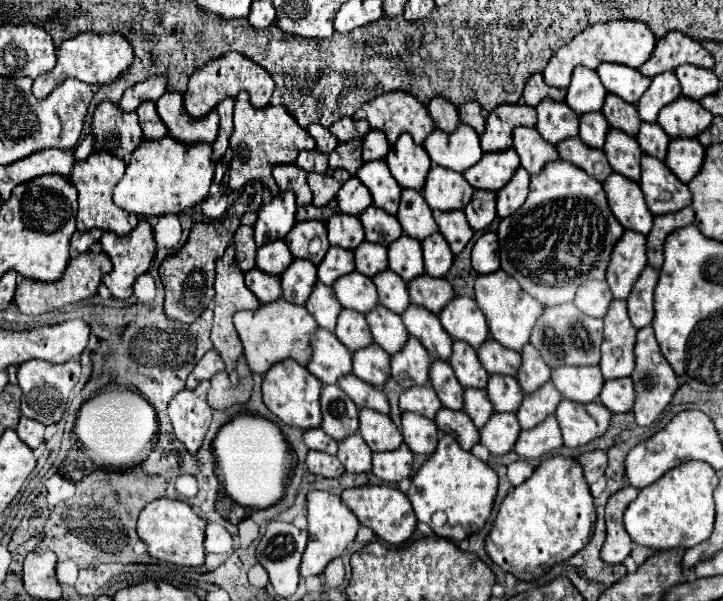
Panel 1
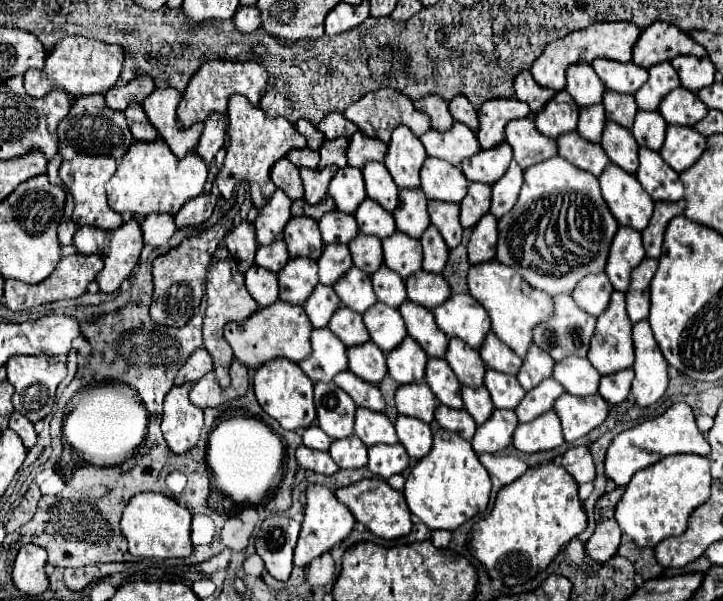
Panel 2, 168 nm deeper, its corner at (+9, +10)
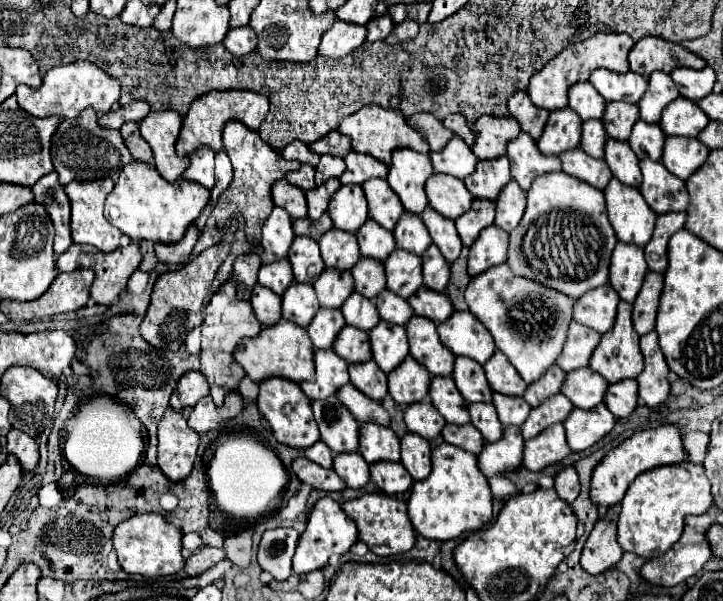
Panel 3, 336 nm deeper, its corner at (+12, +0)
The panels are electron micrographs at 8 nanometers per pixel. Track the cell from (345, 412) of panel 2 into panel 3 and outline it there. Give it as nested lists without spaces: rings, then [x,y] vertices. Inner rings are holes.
[[[336,395],[312,401],[312,411],[320,427],[322,441],[334,453],[352,453],[358,449],[358,423],[352,419],[352,413],[336,399]]]

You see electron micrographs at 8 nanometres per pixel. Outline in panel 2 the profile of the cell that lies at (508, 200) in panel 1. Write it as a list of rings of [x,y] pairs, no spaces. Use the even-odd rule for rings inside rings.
[[[511,161],[507,173],[491,187],[493,189],[493,199],[491,199],[491,213],[495,217],[503,217],[503,213],[511,211],[517,197],[519,189],[523,185],[523,169],[515,161]]]

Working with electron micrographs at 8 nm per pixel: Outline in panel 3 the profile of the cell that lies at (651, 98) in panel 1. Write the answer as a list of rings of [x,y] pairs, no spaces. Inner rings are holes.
[[[654,71],[648,79],[648,89],[646,95],[638,101],[638,109],[640,109],[640,119],[648,121],[648,123],[658,123],[662,109],[674,101],[678,97],[678,89],[672,81],[672,77],[668,73],[662,71]]]

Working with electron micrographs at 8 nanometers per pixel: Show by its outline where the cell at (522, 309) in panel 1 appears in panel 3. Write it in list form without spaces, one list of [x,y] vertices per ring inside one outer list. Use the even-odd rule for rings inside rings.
[[[506,263],[490,267],[488,271],[476,275],[466,287],[468,309],[484,323],[484,327],[494,337],[496,349],[500,349],[508,361],[516,367],[520,377],[530,385],[540,375],[556,363],[562,351],[568,323],[572,321],[572,303],[566,295],[540,287],[528,279],[518,279],[512,275]]]

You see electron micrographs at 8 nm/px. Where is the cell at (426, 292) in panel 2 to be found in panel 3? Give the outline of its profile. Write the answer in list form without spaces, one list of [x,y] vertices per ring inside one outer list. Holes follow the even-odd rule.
[[[420,287],[416,291],[416,295],[408,297],[408,303],[410,303],[410,307],[414,309],[416,315],[428,317],[434,323],[440,323],[440,321],[448,319],[452,315],[452,311],[454,311],[448,295],[436,293],[436,291],[428,289],[428,287]]]

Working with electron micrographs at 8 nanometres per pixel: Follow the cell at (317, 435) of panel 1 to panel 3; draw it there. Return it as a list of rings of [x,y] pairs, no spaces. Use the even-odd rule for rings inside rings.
[[[318,441],[318,443],[314,443],[312,447],[304,449],[304,455],[306,455],[310,461],[314,461],[314,463],[326,467],[326,469],[332,467],[332,459],[334,459],[334,457],[332,457],[332,451],[330,451],[322,441]]]

